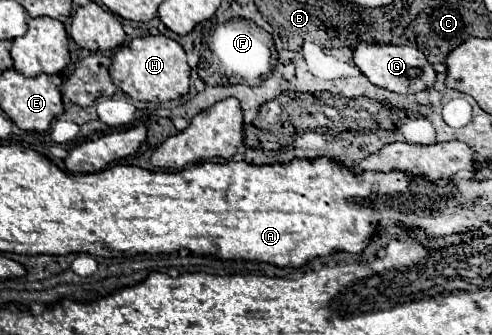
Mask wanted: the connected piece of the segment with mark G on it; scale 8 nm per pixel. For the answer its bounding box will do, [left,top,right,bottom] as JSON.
[353,44,437,94]

